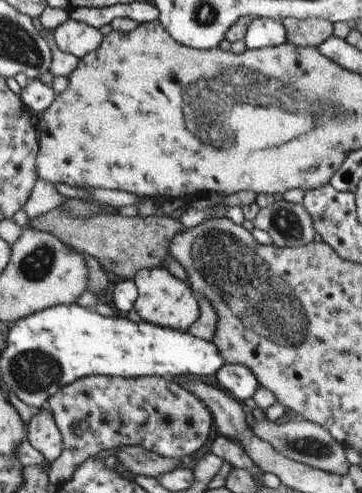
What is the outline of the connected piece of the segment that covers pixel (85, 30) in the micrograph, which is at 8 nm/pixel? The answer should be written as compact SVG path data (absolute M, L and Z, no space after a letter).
M69 18L60 27L54 29L52 42L61 51L80 58L99 48L103 38L100 29Z

